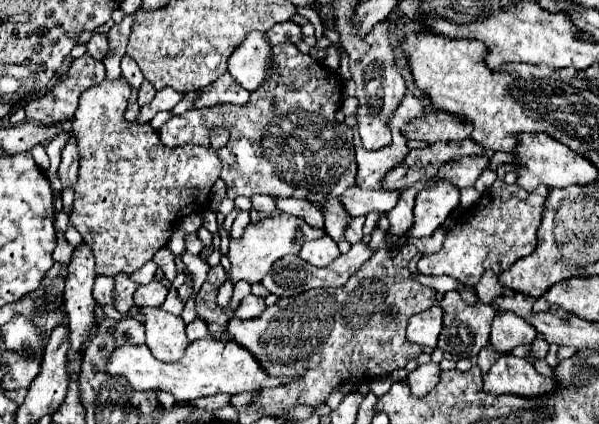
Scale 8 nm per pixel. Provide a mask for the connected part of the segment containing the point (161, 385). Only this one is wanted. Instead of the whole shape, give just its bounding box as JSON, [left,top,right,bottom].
[105,339,291,401]

